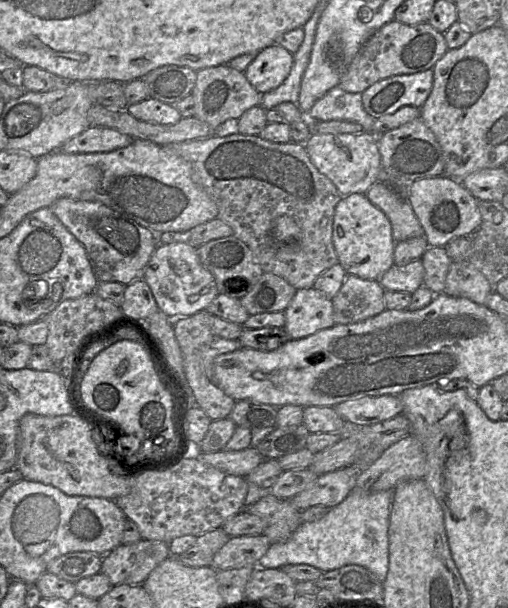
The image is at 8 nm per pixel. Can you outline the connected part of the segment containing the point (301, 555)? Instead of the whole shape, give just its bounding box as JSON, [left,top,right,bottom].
[258,486,393,582]

